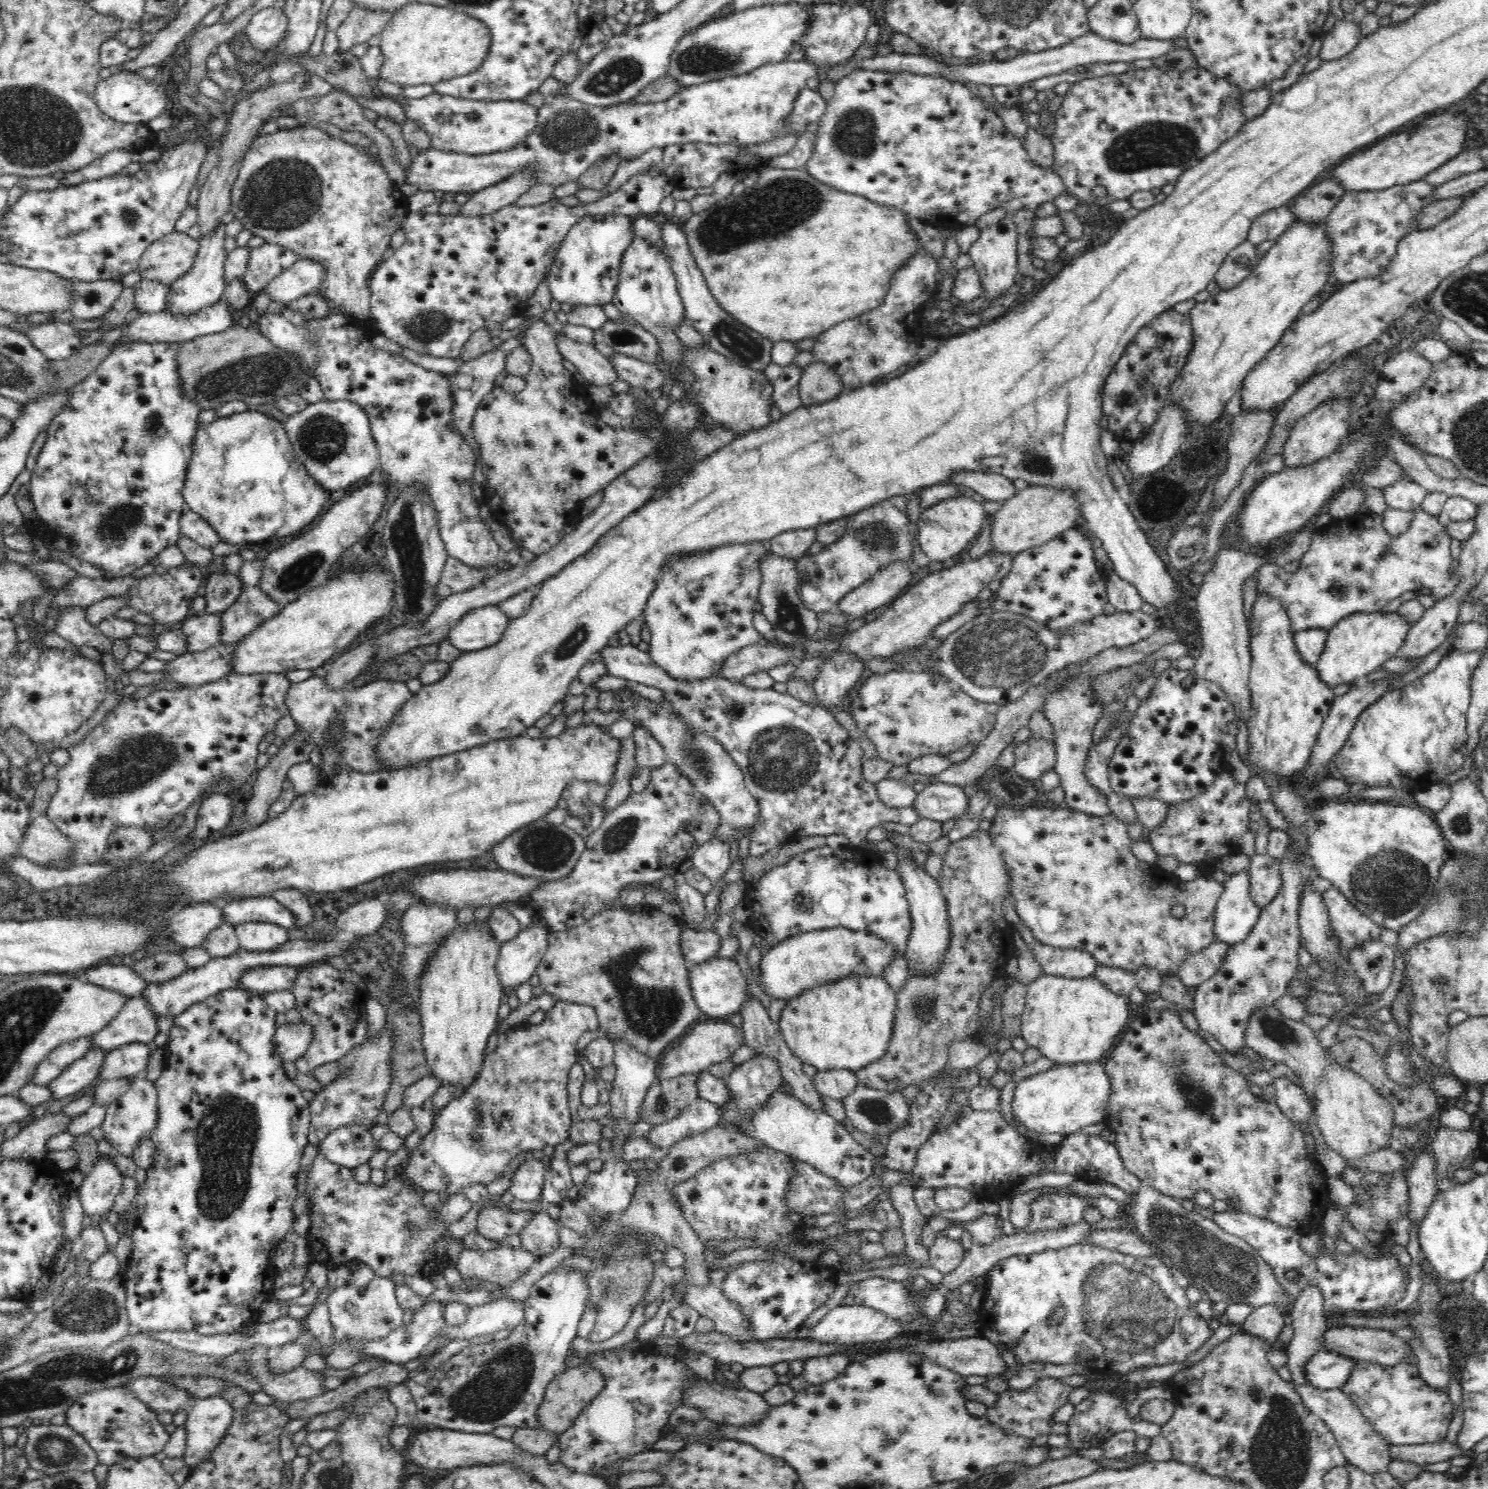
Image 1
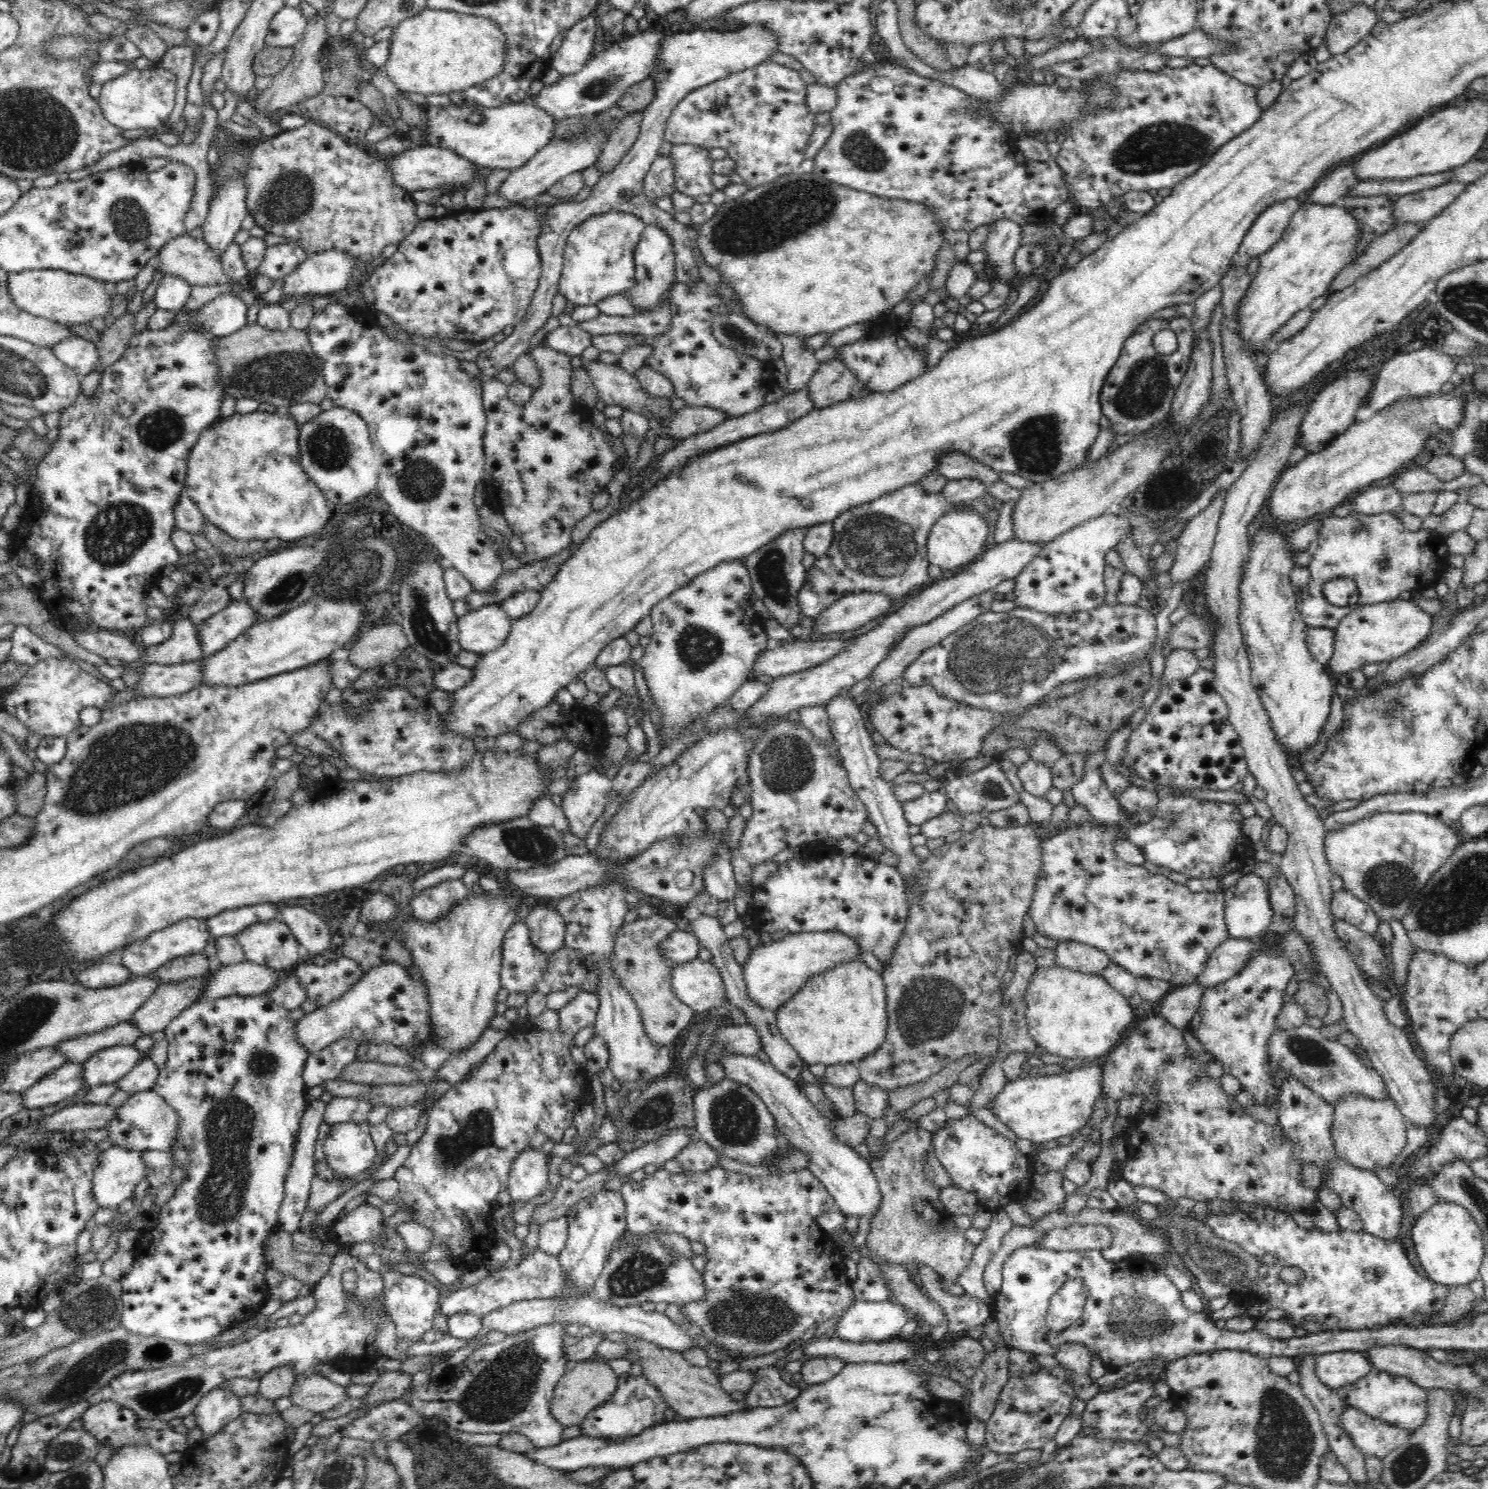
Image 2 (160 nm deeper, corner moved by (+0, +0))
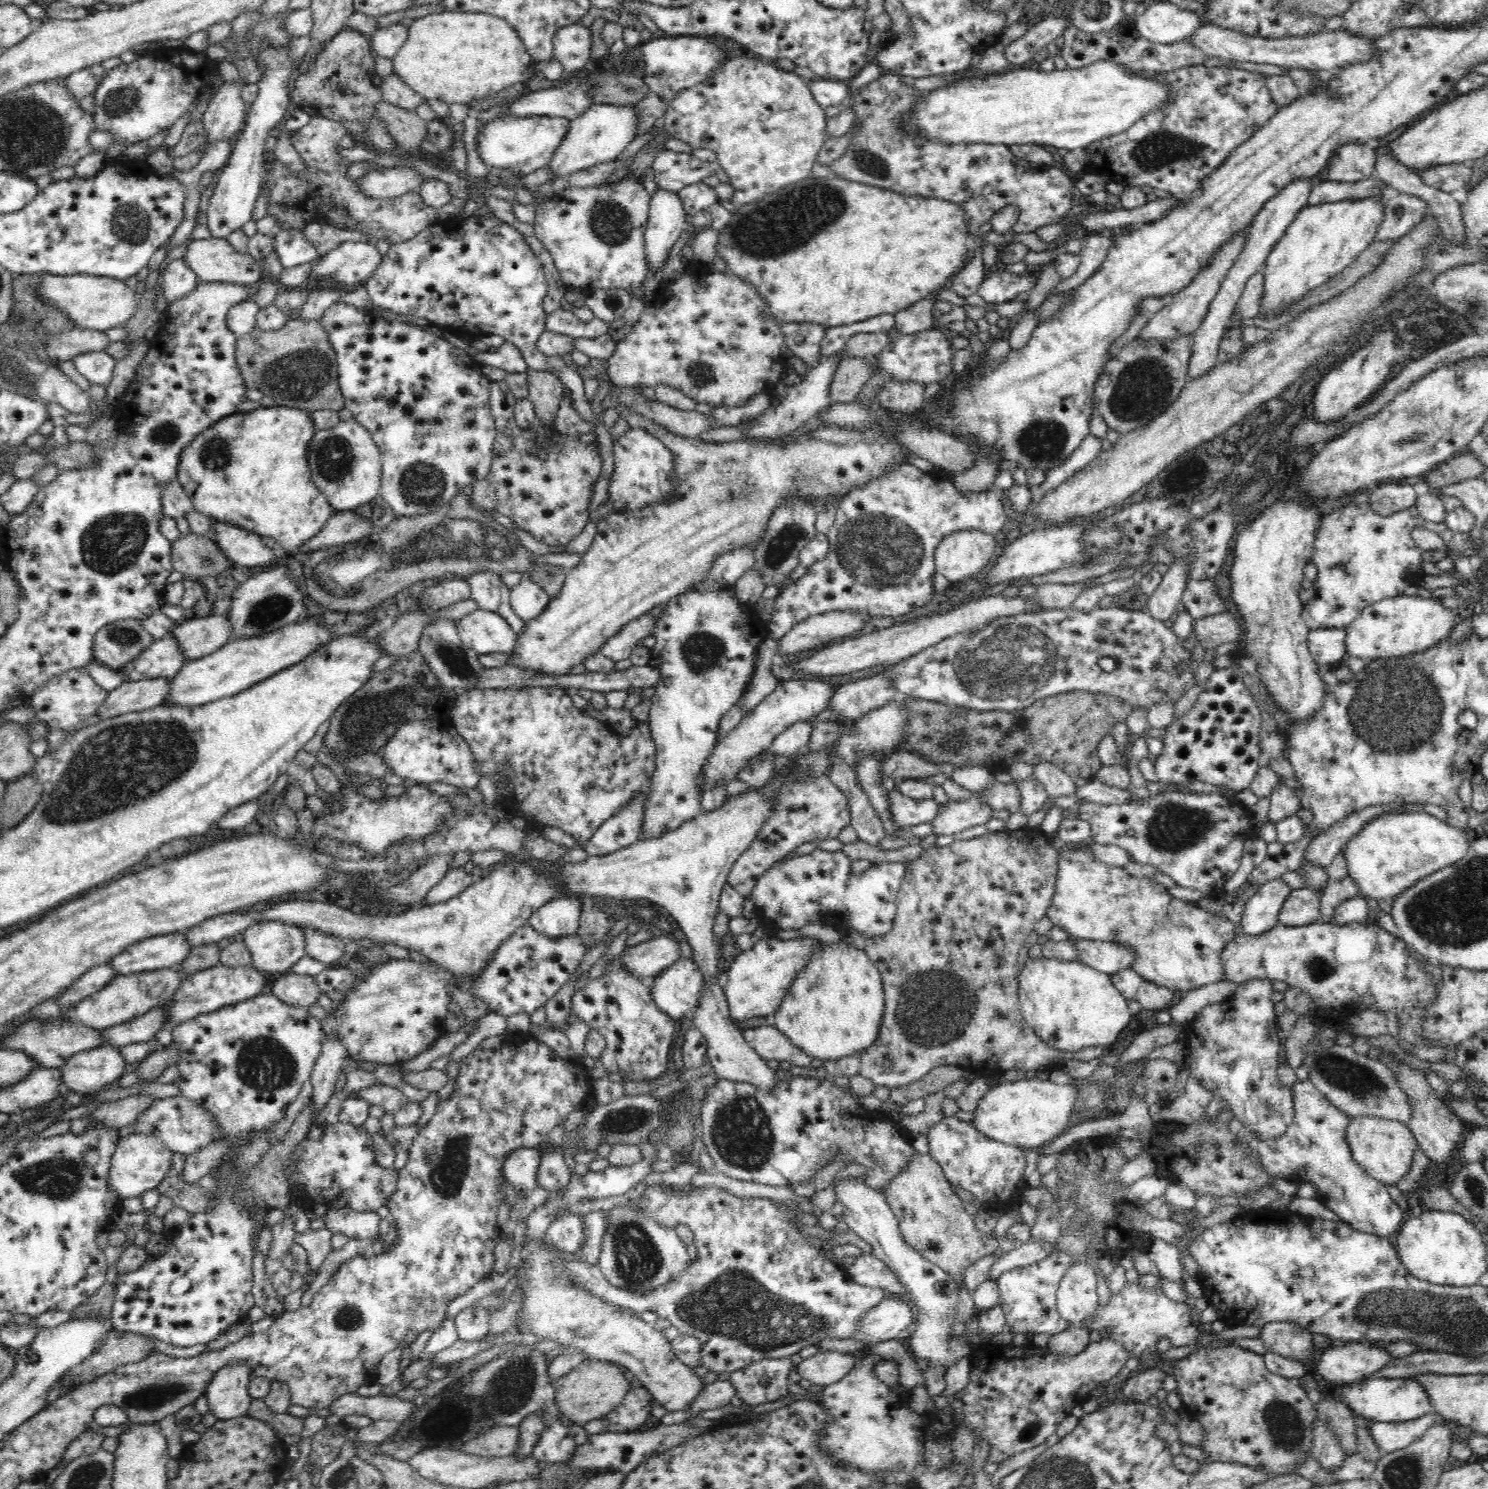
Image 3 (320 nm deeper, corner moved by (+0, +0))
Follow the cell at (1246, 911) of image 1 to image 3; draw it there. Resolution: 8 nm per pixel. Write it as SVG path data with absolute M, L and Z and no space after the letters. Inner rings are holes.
M1282 878L1262 884L1245 904L1241 919L1243 932L1254 936L1272 930L1279 923L1278 914L1292 890Z

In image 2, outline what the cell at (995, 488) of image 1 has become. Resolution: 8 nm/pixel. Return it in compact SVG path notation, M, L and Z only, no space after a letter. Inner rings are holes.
M946 451L937 456L937 470L949 481L961 478L976 478L983 486L998 482L999 473L966 453Z

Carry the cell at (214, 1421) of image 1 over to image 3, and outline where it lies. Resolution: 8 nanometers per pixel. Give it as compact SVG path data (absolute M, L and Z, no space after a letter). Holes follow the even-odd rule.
M234 1361L217 1370L204 1392L209 1411L220 1420L246 1415L253 1400L248 1393L252 1377L252 1365L246 1361Z

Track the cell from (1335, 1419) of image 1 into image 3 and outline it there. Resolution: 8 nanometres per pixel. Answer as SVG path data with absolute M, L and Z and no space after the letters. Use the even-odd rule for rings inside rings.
M1430 1412L1414 1420L1404 1423L1388 1423L1372 1420L1370 1435L1382 1455L1387 1455L1394 1450L1406 1448L1414 1440L1418 1440L1430 1426L1444 1422L1445 1418L1436 1412Z

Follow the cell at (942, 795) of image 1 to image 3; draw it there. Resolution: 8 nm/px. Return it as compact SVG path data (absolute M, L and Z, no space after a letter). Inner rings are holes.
M899 790L889 791L890 814L894 824L909 829L922 822L930 822L938 816L942 806L936 800L913 800L907 798Z

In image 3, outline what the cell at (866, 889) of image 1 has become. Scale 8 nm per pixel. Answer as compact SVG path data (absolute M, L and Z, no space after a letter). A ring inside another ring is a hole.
M816 848L809 854L775 862L758 877L748 897L754 901L755 908L764 914L764 922L774 924L777 930L798 930L806 924L819 923L830 924L840 930L848 926L851 930L858 931L865 939L889 933L897 915L897 896L904 880L906 863L873 863L859 875L852 873L850 863L850 857L843 850L829 852Z

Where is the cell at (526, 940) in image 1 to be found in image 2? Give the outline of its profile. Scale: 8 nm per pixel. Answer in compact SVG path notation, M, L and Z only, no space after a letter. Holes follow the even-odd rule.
M536 906L523 920L530 931L530 941L538 951L555 953L564 946L566 922L552 906Z

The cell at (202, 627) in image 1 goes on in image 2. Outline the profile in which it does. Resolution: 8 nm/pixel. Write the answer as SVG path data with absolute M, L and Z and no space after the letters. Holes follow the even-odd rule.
M185 618L173 624L168 640L144 650L144 658L136 664L138 670L150 664L174 665L200 661L204 658L196 624Z

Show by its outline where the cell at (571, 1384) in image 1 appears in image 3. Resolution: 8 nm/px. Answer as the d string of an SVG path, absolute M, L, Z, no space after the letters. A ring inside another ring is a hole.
M586 1359L574 1370L557 1379L555 1402L562 1414L573 1423L583 1425L595 1418L606 1416L619 1404L622 1404L630 1383L624 1375L624 1369L608 1361Z

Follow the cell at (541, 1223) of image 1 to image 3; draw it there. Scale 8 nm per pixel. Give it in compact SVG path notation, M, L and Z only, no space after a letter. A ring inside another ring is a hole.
M573 1213L562 1214L550 1226L546 1232L546 1238L551 1244L564 1252L578 1252L584 1242L584 1219L582 1216Z

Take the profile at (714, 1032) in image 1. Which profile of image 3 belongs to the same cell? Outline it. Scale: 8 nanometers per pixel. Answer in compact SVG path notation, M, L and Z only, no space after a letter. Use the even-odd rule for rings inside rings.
M773 1024L767 1026L760 1026L759 1028L752 1029L742 1029L743 1038L746 1043L753 1048L753 1050L766 1061L776 1060L776 1061L788 1061L790 1065L811 1068L812 1057L807 1056L801 1048L794 1047L794 1044L790 1043L790 1040L779 1032Z

